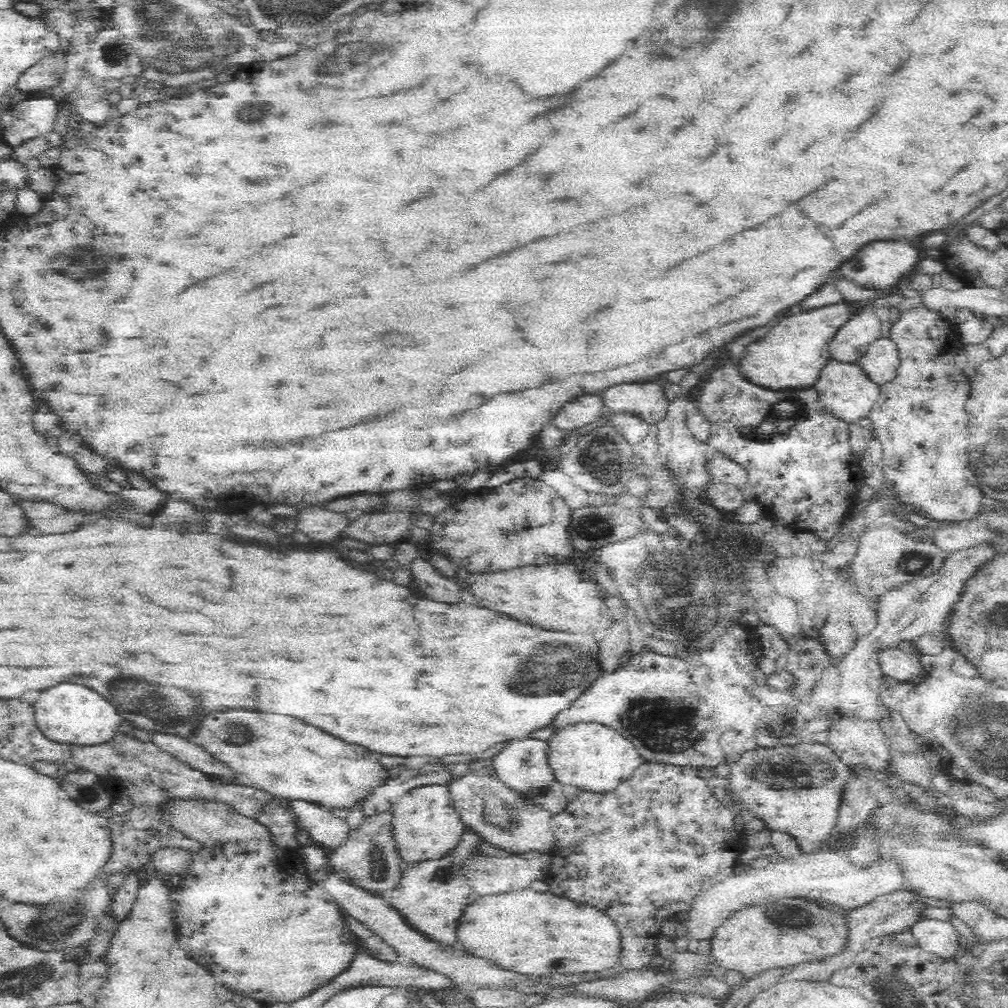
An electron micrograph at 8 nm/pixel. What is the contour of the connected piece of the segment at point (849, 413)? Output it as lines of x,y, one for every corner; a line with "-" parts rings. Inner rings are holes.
830,358
824,367
817,390
819,401
829,417
862,423
864,414
878,401
881,386
876,384
862,368
858,360
838,360

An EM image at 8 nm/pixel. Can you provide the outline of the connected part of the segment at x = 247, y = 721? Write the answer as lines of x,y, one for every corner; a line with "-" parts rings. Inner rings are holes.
222,712
220,716
204,720
198,735
196,744
204,746
216,760
234,770
244,784
252,784
274,796
310,801
336,812
366,799
396,776
396,772
388,772
384,764
372,758
364,748
334,740
322,730
288,716

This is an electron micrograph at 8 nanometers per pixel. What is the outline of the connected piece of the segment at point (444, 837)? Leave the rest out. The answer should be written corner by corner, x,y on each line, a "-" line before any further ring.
430,785
414,789
397,801
395,817
391,822
390,832
393,838
390,842
394,844
395,850
398,851
398,858
407,866
412,867
420,863
438,863
451,858
458,850
468,830
469,828
462,822
459,812
453,805
447,785

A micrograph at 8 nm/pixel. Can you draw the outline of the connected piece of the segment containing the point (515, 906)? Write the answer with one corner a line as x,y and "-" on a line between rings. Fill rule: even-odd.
530,886
524,890
504,892
488,896
473,896
467,905
463,915
459,917
458,939
462,942
467,953
476,958
488,962
500,971
512,972
522,975
532,983
556,982
554,974
584,974
586,976
604,976
596,974
608,968
616,968
616,958
621,957
622,946
618,944
619,934
614,932
614,924
598,912
598,908
590,908
586,904
574,904
572,900
558,898
552,894
540,894
530,890

